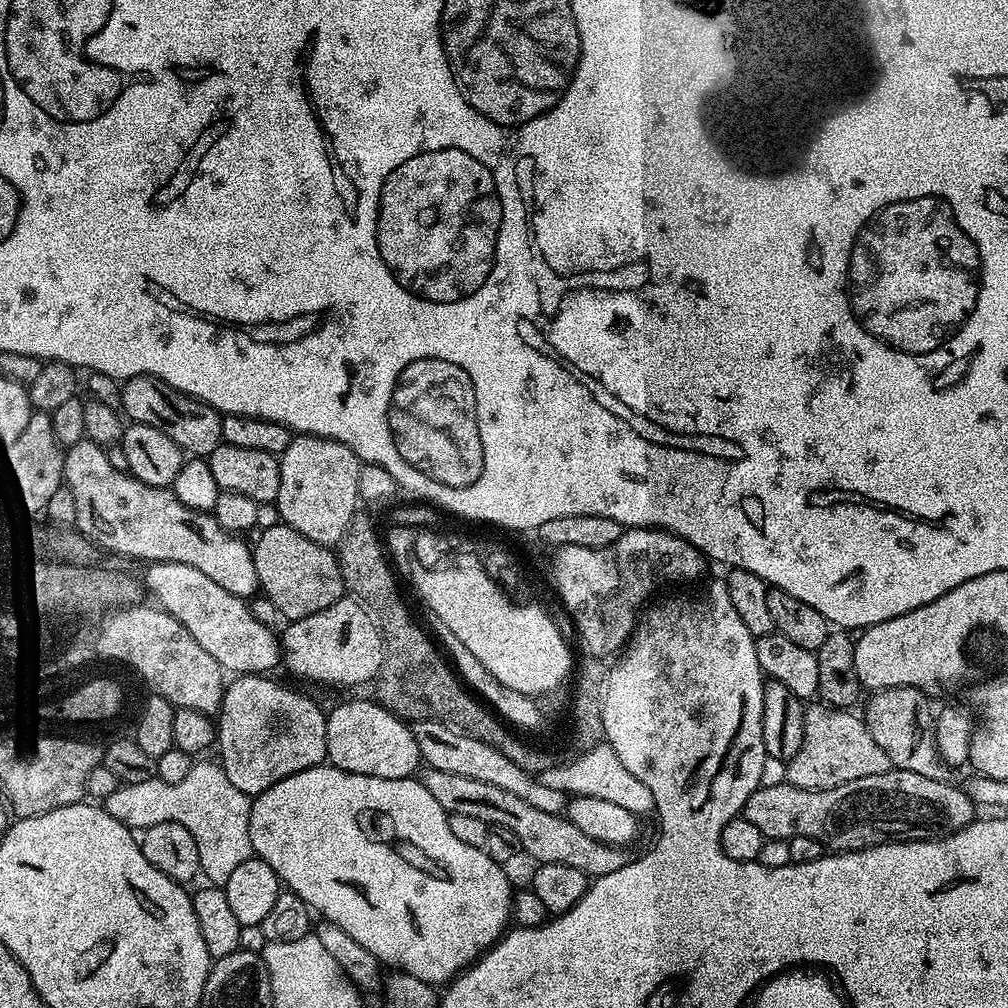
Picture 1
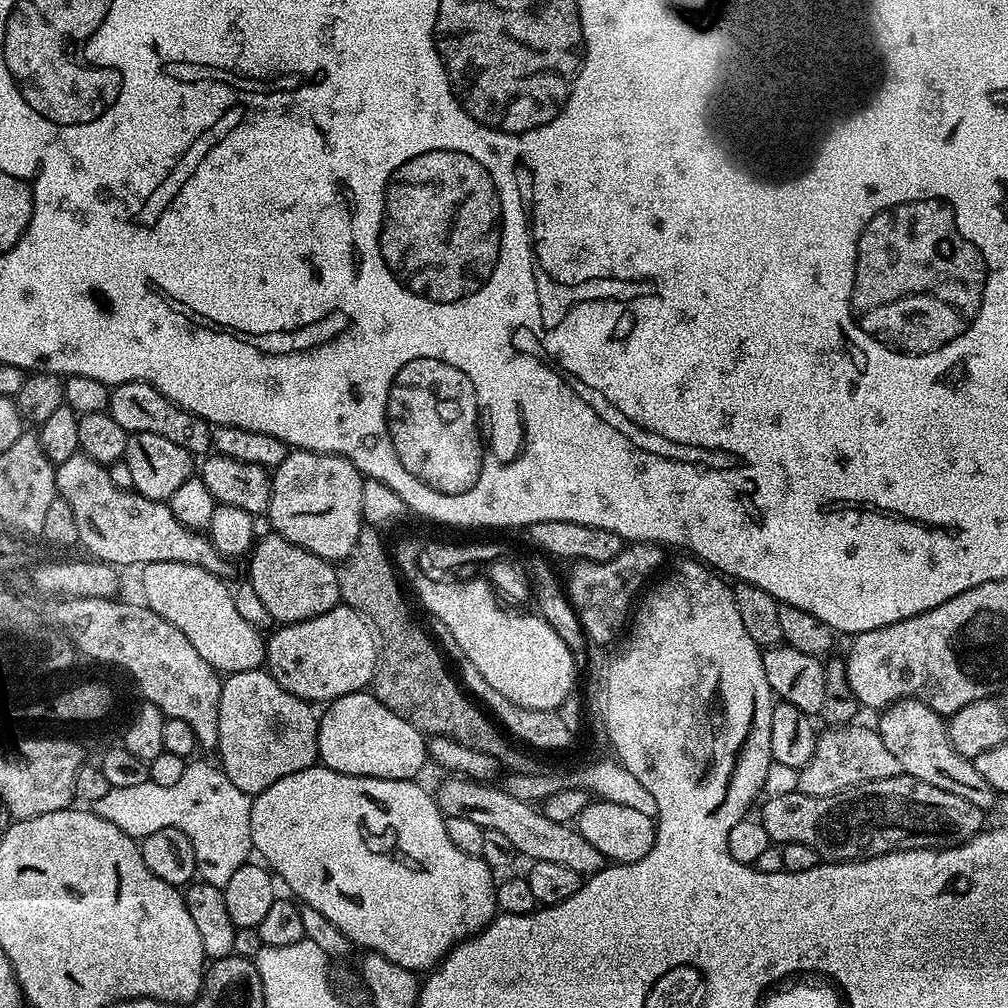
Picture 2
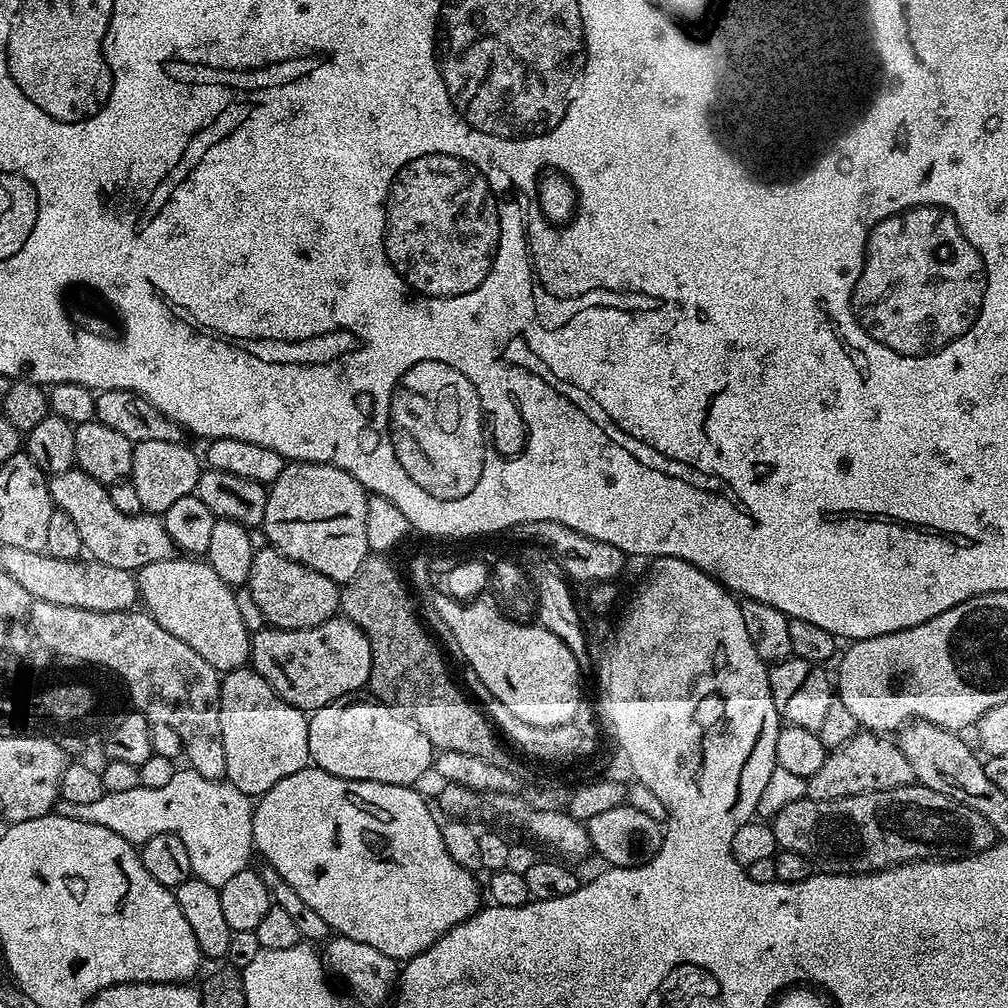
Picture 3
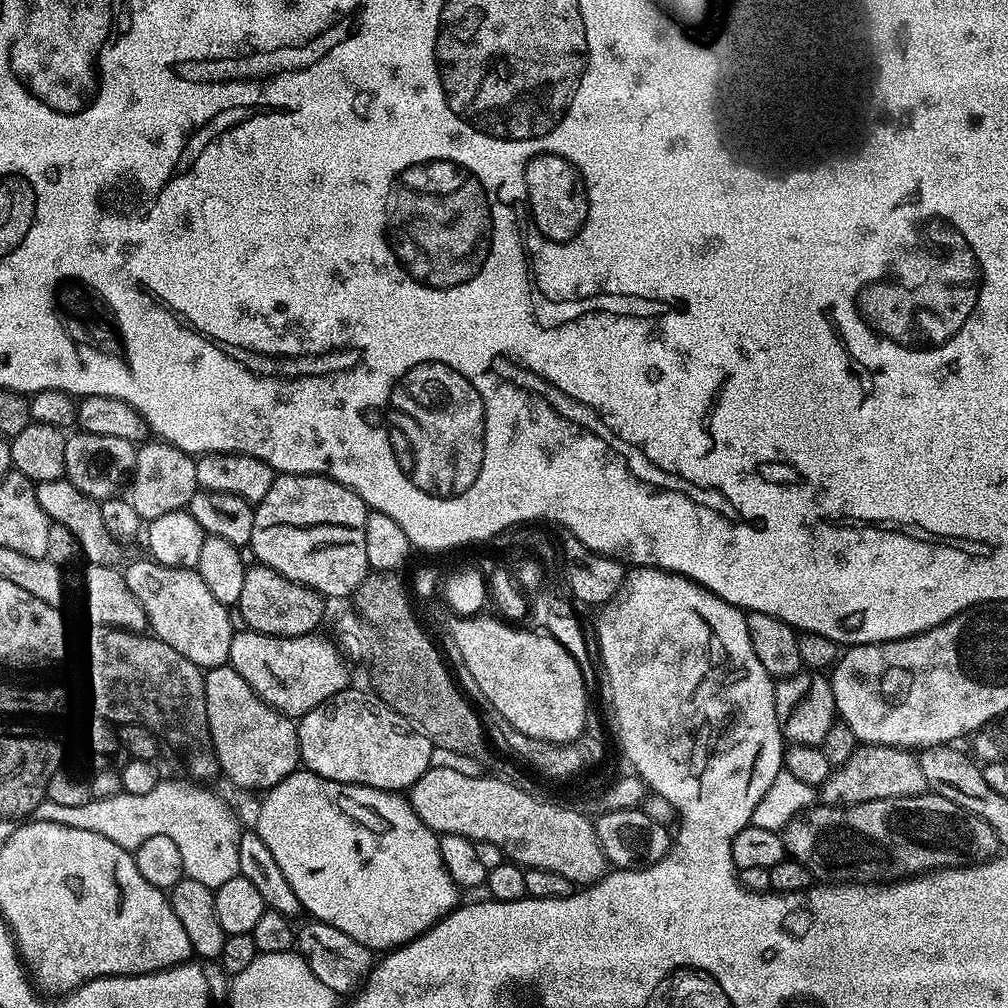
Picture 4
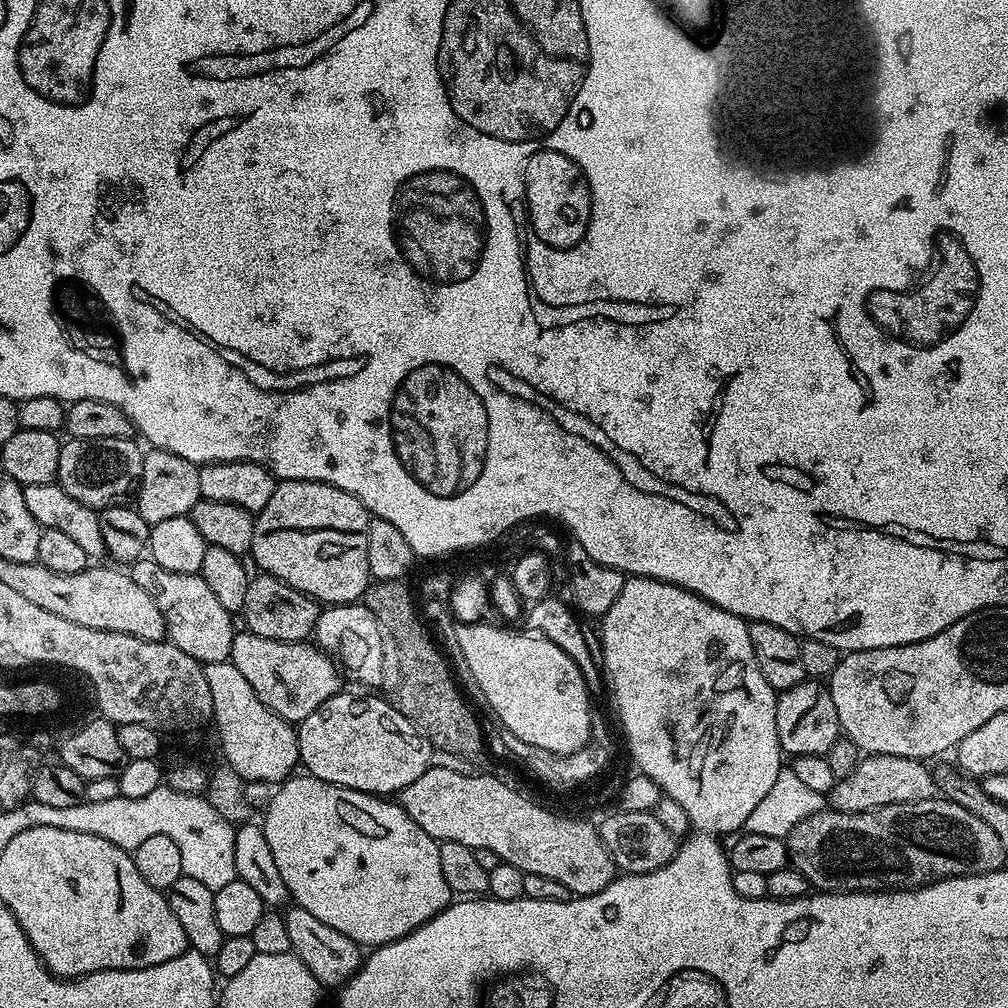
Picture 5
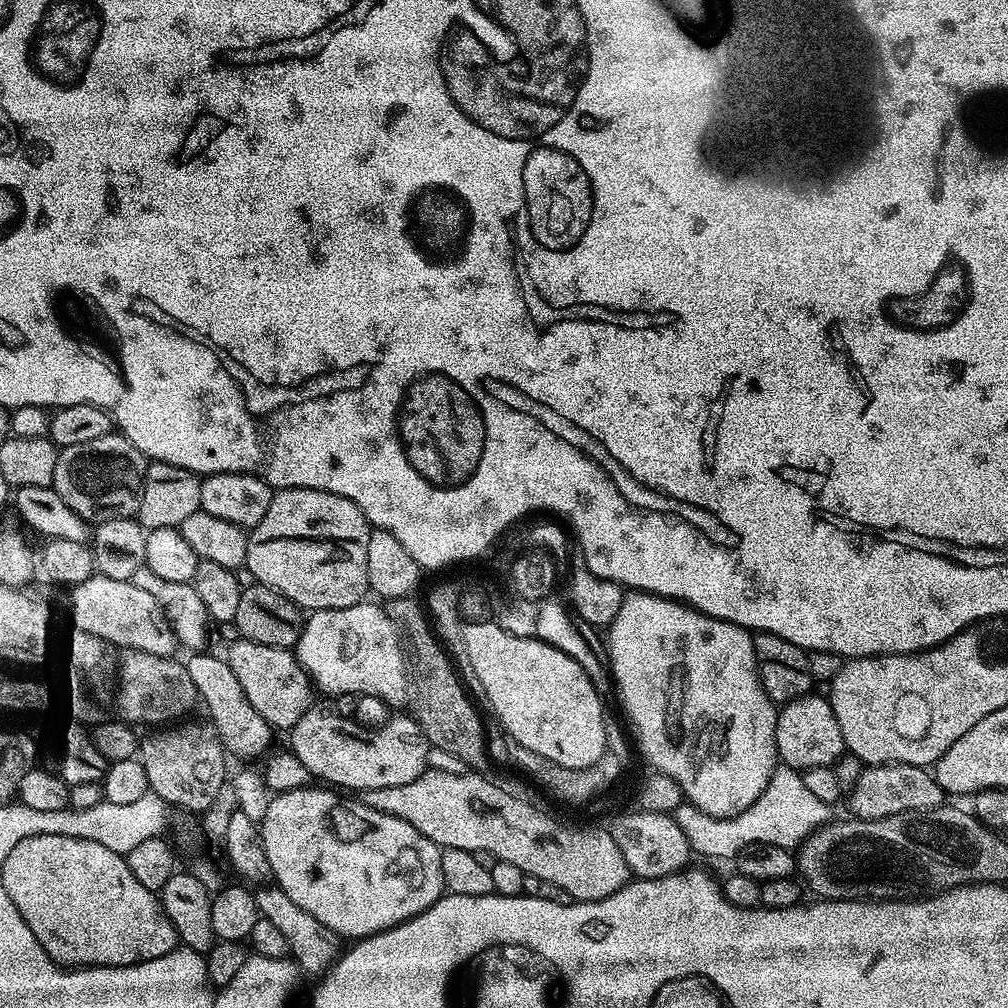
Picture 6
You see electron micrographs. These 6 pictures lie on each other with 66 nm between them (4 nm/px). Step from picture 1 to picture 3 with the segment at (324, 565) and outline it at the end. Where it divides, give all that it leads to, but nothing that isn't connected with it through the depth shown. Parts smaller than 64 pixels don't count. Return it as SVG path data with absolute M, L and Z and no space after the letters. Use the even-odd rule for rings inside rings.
M263 547L254 551L246 590L271 627L302 630L331 620L340 612L341 585L314 570L295 564L293 560L287 560L276 548Z

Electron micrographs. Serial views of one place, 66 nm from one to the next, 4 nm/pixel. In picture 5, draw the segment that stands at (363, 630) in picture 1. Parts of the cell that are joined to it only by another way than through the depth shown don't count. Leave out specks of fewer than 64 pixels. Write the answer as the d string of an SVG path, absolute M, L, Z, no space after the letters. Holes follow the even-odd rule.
M249 631L238 633L232 637L230 663L246 678L256 697L271 712L289 722L299 722L314 714L326 698L342 688L341 669L327 652L312 642L282 642Z

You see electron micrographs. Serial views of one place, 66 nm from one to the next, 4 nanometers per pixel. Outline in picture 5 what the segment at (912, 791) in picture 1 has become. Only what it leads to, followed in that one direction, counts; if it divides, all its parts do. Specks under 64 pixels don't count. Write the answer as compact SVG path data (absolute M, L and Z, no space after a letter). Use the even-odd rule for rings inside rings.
M943 798L878 806L865 812L815 812L802 818L802 822L790 830L786 843L791 867L797 868L813 889L822 892L867 894L892 892L895 888L911 890L923 888L936 880L947 880L950 876L986 874L1006 864L1006 854L1002 842L998 842L998 834L994 834L982 818L970 814L970 810Z

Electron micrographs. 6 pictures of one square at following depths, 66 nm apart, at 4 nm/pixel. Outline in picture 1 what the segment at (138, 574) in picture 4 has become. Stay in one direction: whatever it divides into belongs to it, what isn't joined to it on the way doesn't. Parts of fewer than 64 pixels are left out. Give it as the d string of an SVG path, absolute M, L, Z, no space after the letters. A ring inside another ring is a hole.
M153 562L146 569L146 584L154 591L159 607L175 617L225 671L235 675L263 675L279 667L282 660L279 635L254 617L243 599L186 564Z

